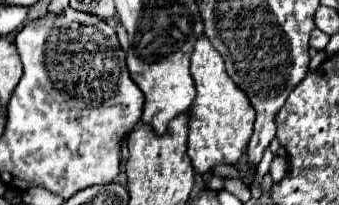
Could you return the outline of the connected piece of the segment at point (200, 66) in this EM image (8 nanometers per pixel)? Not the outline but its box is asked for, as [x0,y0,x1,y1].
[187,38,255,174]

